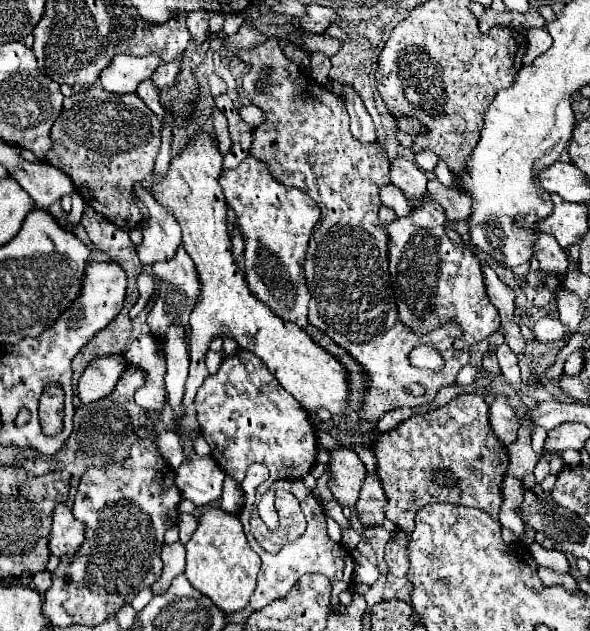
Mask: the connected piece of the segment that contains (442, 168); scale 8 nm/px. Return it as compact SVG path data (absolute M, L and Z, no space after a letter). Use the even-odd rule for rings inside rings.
M442 160L438 162L434 174L436 174L436 178L438 178L442 184L446 184L446 186L452 186L452 182L454 182L454 178L456 178L454 174L450 174L450 170L446 170L446 164L444 164Z

